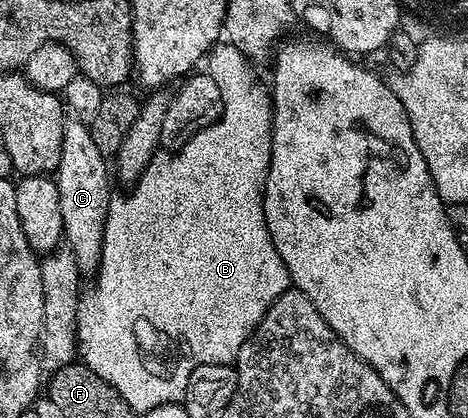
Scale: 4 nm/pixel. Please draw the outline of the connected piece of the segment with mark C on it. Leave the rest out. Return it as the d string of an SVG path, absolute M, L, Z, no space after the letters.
M73 117L66 119L66 128L64 129L64 137L62 138L62 144L60 145L60 165L56 172L56 182L60 189L60 217L62 218L62 229L64 232L64 243L65 246L75 254L76 265L79 267L82 273L94 273L98 270L98 264L102 262L102 242L104 241L104 233L106 232L106 215L110 211L110 201L112 198L112 192L110 192L110 175L112 179L112 171L106 168L108 163L107 156L100 153L100 149L96 149L96 141L92 137L89 126L75 119Z

